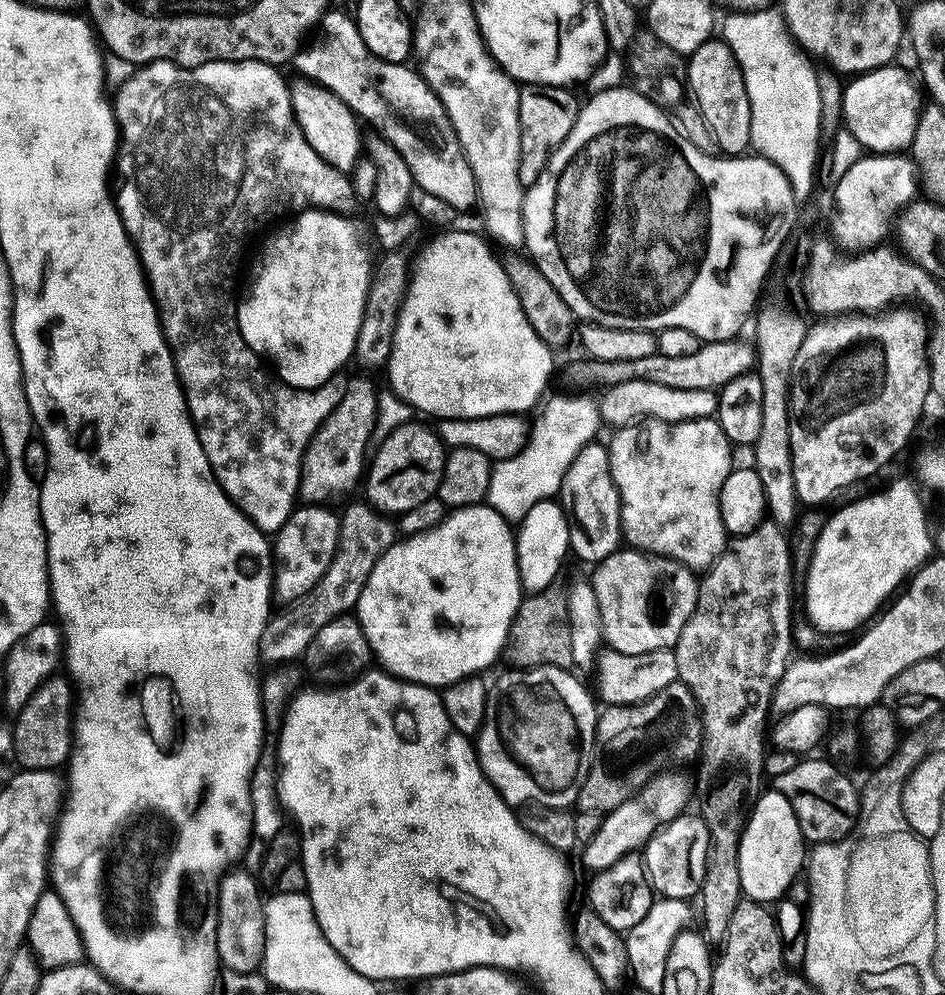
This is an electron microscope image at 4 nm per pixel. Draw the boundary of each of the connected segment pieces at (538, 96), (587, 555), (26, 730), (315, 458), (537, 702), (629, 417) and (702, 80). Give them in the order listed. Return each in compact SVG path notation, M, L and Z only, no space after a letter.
M523 85L519 94L520 156L518 166L519 182L525 188L537 181L548 164L553 150L563 144L573 129L579 114L577 102L571 89L561 85Z
M603 443L587 444L578 458L570 462L570 470L566 470L566 478L562 478L559 500L568 523L568 547L573 557L599 562L621 547L620 495L610 474L610 458Z
M53 674L49 676L47 680L43 680L40 683L38 690L34 690L34 694L26 702L26 706L22 706L22 710L15 713L14 720L16 720L16 725L13 723L10 728L12 733L11 755L13 757L16 756L21 769L27 770L33 768L34 770L42 770L43 768L47 768L49 770L56 770L61 766L67 765L74 747L73 681L64 674Z
M356 376L345 383L345 393L334 406L320 429L312 437L304 452L304 461L300 464L299 499L305 505L327 505L336 495L344 496L356 483L361 483L366 468L364 451L368 448L368 439L373 439L376 430L376 411L378 410L378 387L368 376Z
M554 666L508 670L508 673L496 685L494 683L491 685L486 714L480 727L480 734L475 737L474 747L480 762L480 769L484 772L485 778L496 787L500 797L510 806L517 806L516 804L536 804L532 806L540 810L568 810L580 799L580 791L586 782L588 771L592 765L592 752L596 749L598 707L596 708L595 702L592 701L591 694L584 689L583 682L578 677L571 676L572 674L567 668L555 668Z
M631 380L607 387L604 398L599 399L600 415L605 425L623 426L633 423L637 418L665 420L677 424L680 420L707 420L718 412L718 396L715 391L676 390L649 380Z
M720 38L707 40L687 57L686 67L688 70L686 84L690 92L692 88L691 99L704 115L704 121L716 140L717 149L725 156L747 153L752 143L750 102L746 94L744 75L740 73L740 67L730 46Z

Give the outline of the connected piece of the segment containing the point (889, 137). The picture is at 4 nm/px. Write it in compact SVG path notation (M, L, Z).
M889 66L861 72L844 84L844 111L842 120L847 131L852 132L861 149L872 154L896 154L911 145L922 99L914 81L904 68Z

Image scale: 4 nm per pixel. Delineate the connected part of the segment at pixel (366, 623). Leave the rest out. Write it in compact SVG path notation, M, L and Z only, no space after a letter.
M487 503L471 504L449 511L438 526L389 545L366 578L354 615L383 671L397 680L443 690L460 680L484 674L480 672L486 671L499 656L501 659L521 599L516 538L509 521L502 519Z

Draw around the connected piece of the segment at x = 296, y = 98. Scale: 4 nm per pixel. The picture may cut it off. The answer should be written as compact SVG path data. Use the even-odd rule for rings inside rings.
M303 78L291 81L290 91L292 109L306 142L310 142L310 146L314 146L317 154L330 167L337 168L339 172L345 174L351 173L350 170L355 166L360 152L362 156L361 125L358 123L356 113L350 111L332 92L328 92L319 84Z

